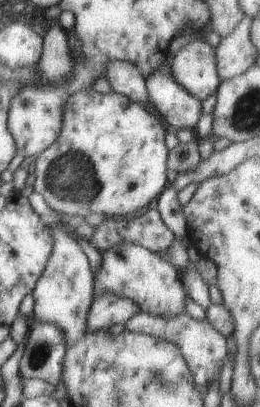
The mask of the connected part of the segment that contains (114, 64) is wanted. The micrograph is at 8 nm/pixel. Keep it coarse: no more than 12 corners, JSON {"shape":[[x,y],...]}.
{"shape":[[130,60],[106,63],[115,92],[150,105],[143,73]]}

